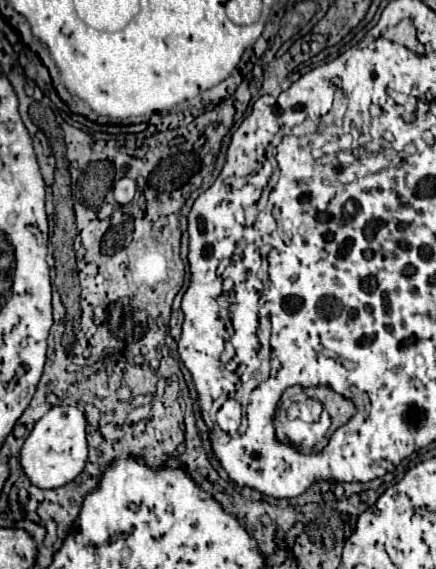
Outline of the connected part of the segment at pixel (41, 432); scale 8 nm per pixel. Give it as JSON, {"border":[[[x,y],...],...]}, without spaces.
{"border":[[[52,407],[30,431],[20,449],[20,465],[31,483],[41,489],[64,486],[84,469],[86,449],[86,417],[78,407]]]}

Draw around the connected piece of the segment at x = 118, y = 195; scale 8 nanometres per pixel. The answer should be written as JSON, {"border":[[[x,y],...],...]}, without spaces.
{"border":[[[122,177],[114,183],[114,199],[118,205],[128,205],[134,197],[134,191],[136,191],[136,181],[128,179],[128,177]]]}

